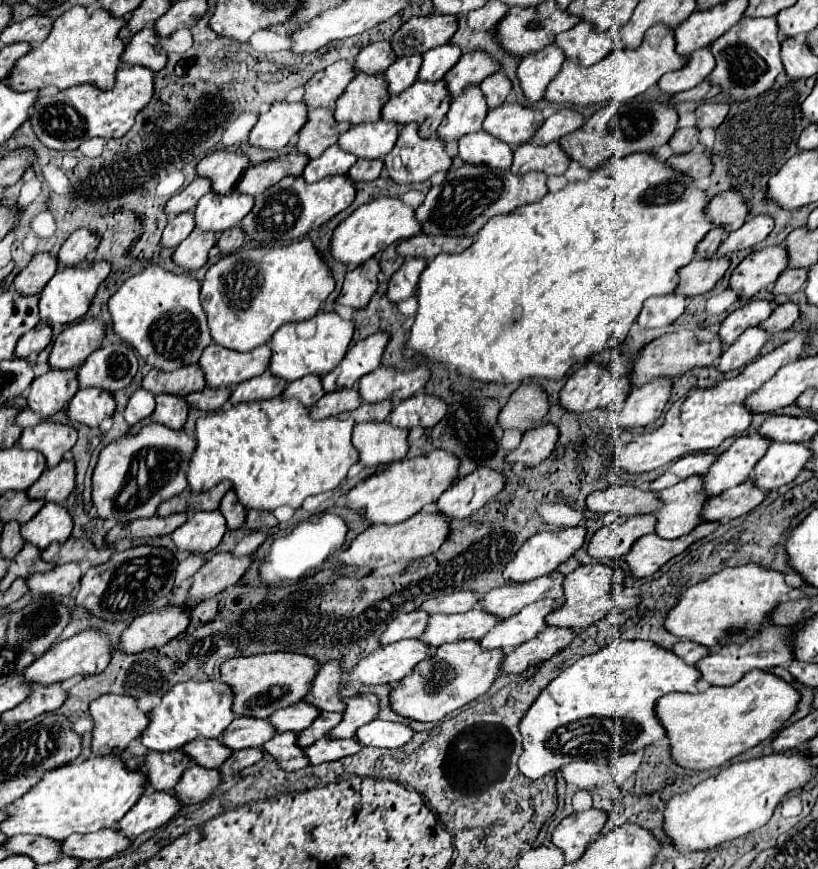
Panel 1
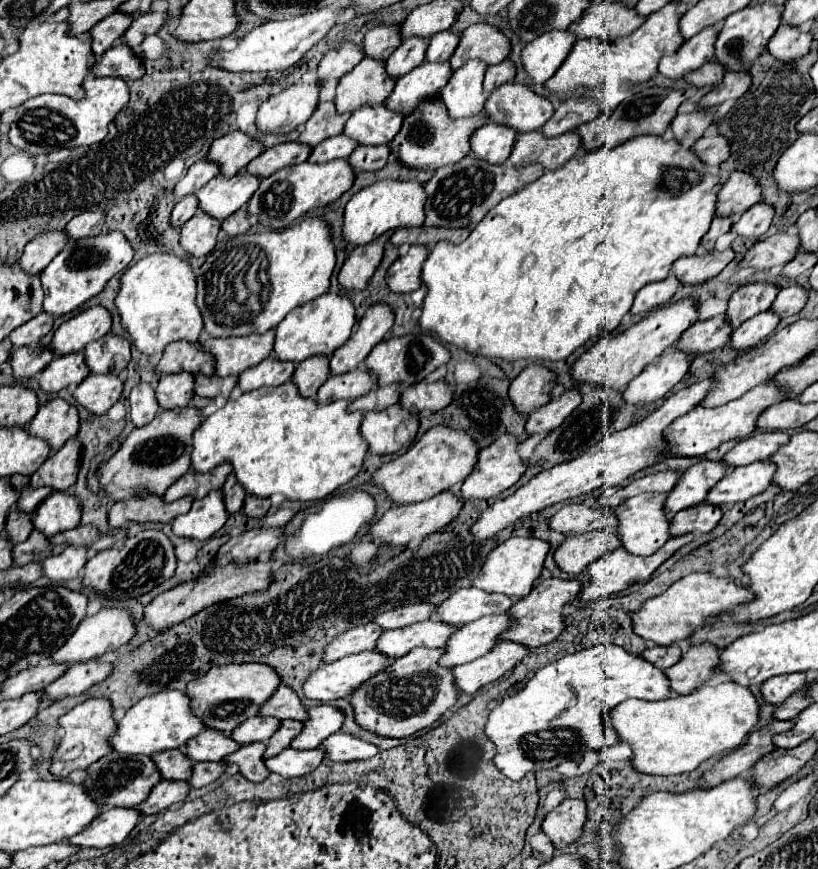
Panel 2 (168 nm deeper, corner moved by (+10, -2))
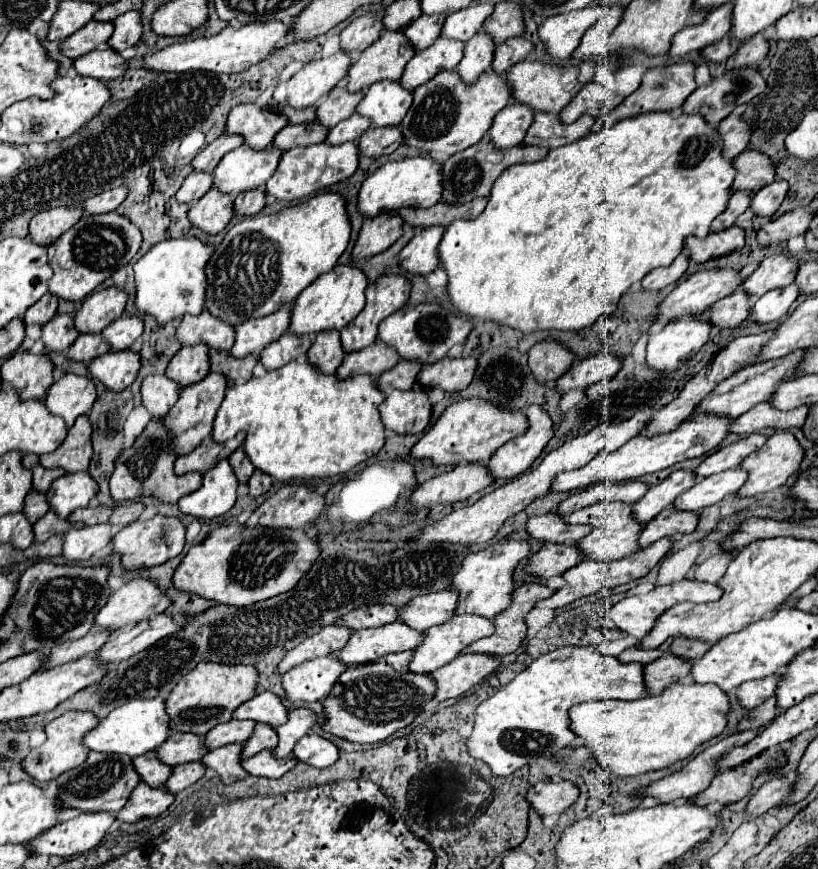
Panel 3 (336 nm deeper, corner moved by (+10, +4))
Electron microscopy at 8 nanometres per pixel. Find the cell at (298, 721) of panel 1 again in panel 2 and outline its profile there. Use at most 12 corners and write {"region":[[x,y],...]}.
{"region":[[252,717],[230,733],[238,745],[268,741],[278,719]]}

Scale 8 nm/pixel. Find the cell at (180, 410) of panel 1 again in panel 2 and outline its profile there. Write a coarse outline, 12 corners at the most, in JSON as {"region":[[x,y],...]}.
{"region":[[164,375],[156,387],[162,409],[186,407],[194,375]]}

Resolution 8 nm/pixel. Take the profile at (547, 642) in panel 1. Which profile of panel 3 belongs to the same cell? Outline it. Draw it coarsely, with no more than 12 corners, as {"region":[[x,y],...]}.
{"region":[[466,653],[432,673],[436,701],[454,699],[500,665],[488,653]]}

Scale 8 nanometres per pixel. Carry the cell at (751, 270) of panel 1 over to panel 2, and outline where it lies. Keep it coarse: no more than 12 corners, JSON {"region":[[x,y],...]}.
{"region":[[794,231],[756,241],[740,267],[786,265],[800,247]]}

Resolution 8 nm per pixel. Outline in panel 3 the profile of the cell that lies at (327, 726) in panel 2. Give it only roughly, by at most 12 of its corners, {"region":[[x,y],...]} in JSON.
{"region":[[292,709],[288,723],[276,727],[276,757],[288,757],[320,717]]}

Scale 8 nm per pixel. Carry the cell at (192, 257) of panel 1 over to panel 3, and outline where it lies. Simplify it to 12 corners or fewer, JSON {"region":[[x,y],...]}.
{"region":[[210,189],[188,211],[192,227],[218,235],[234,213],[224,193]]}

